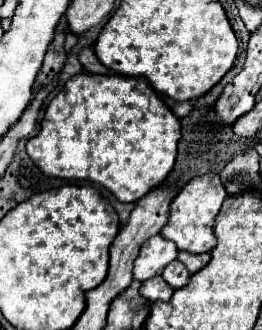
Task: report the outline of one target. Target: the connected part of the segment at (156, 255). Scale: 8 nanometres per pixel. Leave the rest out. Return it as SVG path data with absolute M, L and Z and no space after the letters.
M155 235L147 239L135 259L133 275L137 281L147 281L155 275L161 275L161 271L167 267L169 261L177 259L177 247L173 241L163 239L161 235Z

